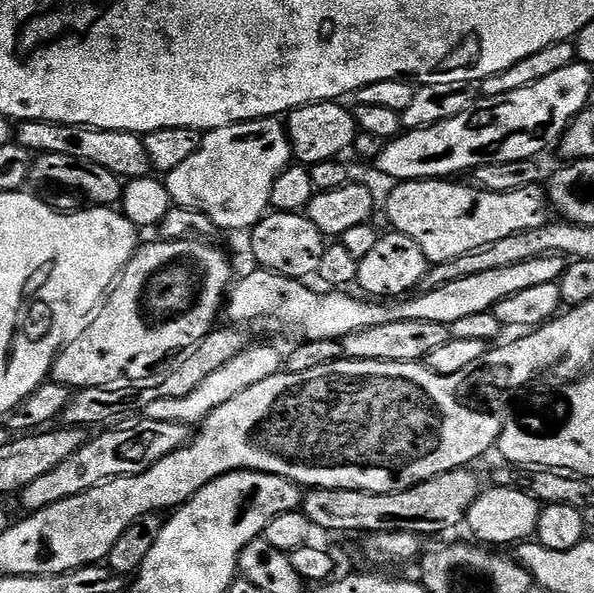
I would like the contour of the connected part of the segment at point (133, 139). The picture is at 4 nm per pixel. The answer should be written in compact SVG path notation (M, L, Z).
M24 121L17 126L16 141L31 155L72 155L81 161L91 161L100 167L108 167L108 171L123 179L148 177L152 173L148 151L144 151L142 137L137 133L89 129L87 125L65 125L51 121Z

